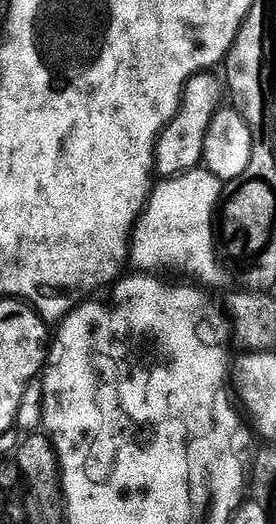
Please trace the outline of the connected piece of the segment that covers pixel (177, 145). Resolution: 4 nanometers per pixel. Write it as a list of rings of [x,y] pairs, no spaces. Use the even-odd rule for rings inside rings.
[[[213,71],[196,73],[185,84],[185,93],[181,97],[181,105],[177,108],[177,114],[165,124],[164,131],[157,136],[155,169],[162,178],[179,177],[182,173],[190,173],[192,169],[198,168],[202,164],[204,137],[207,135],[217,111],[223,105],[221,102],[223,81],[220,76],[217,78],[217,75]]]

